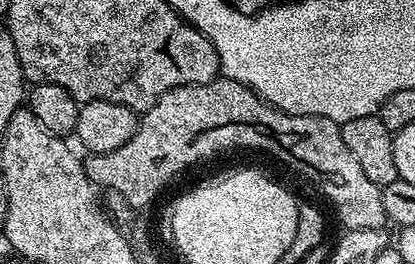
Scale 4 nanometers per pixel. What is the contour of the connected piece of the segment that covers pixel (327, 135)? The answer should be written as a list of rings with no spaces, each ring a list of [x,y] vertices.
[[[219,76],[205,86],[180,86],[171,88],[159,96],[150,110],[140,115],[137,131],[123,148],[115,148],[110,154],[89,154],[84,159],[85,174],[94,187],[114,190],[129,206],[149,206],[157,198],[157,193],[188,166],[197,166],[216,154],[237,150],[240,146],[254,146],[257,150],[270,150],[281,162],[286,162],[297,174],[302,174],[309,182],[321,189],[321,194],[333,205],[337,218],[344,229],[381,230],[386,225],[383,208],[382,187],[376,186],[359,168],[355,156],[343,144],[343,132],[335,120],[318,114],[284,114],[282,110],[266,102],[249,86],[235,80]]]

